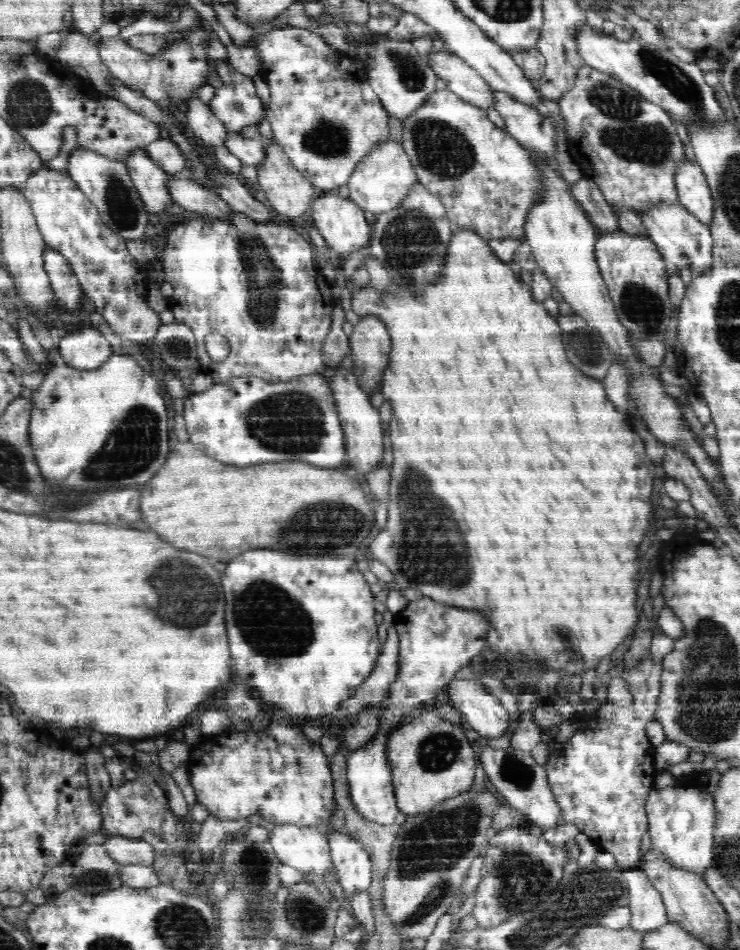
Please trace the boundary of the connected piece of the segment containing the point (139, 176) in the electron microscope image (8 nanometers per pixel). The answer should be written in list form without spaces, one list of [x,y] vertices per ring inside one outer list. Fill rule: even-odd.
[[[144,147],[132,152],[130,158],[123,160],[129,176],[138,189],[144,207],[148,212],[164,212],[172,204],[168,174],[149,159]]]

